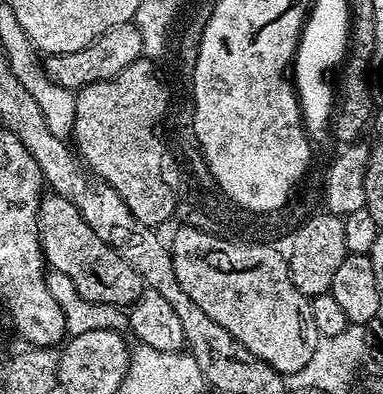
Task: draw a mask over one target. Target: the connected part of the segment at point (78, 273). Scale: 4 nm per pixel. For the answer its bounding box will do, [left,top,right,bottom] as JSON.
[38,193,144,309]

